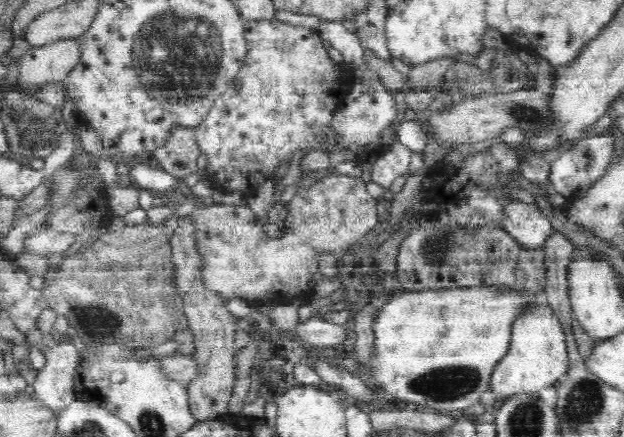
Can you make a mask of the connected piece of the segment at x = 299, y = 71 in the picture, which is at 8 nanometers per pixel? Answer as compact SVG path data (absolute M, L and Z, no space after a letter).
M278 17L245 18L247 52L229 88L195 128L199 152L206 157L208 181L217 196L240 193L245 201L258 195L258 189L272 182L276 171L288 169L298 151L319 149L330 139L334 116L345 103L352 65L336 63L330 56L317 29L308 25L292 25Z

